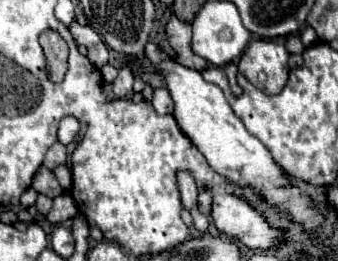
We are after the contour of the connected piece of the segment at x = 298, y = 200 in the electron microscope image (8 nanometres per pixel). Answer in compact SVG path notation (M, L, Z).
M148 43L148 59L164 75L166 87L174 99L174 117L180 129L192 139L216 173L238 185L252 185L270 205L284 209L290 219L298 221L306 229L316 229L322 225L322 215L310 205L310 197L306 197L284 177L284 171L276 165L270 151L258 141L258 137L246 131L244 123L234 115L220 87L204 81L200 71L180 65L156 43Z

